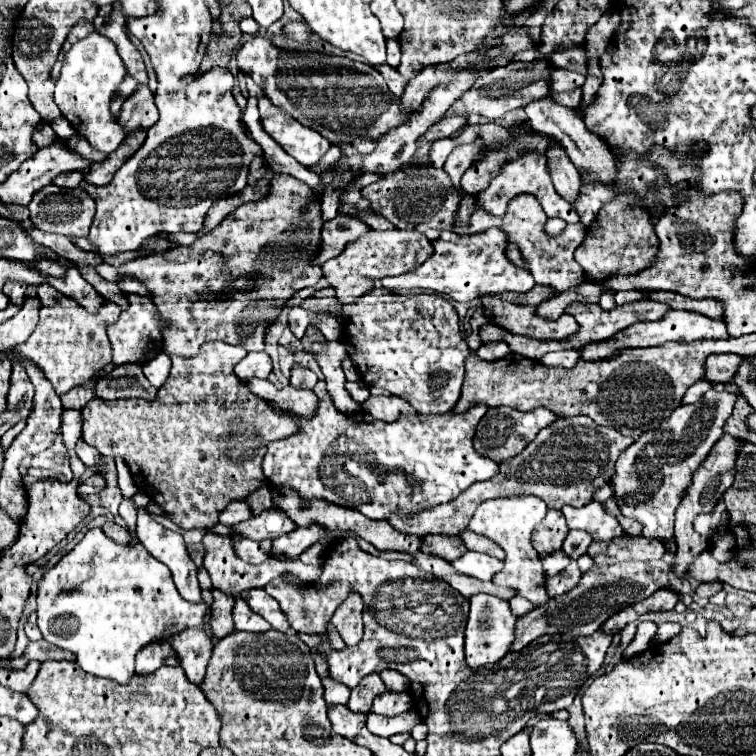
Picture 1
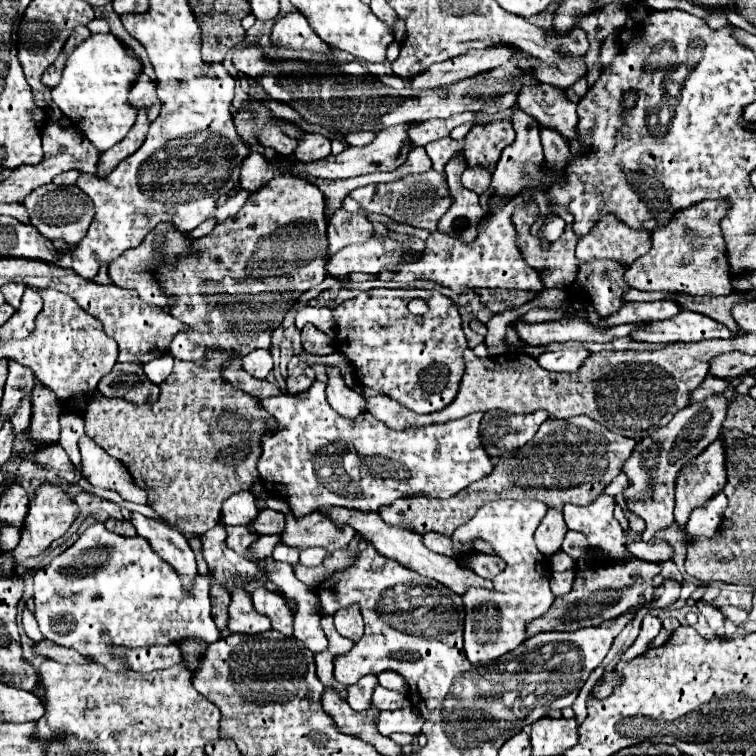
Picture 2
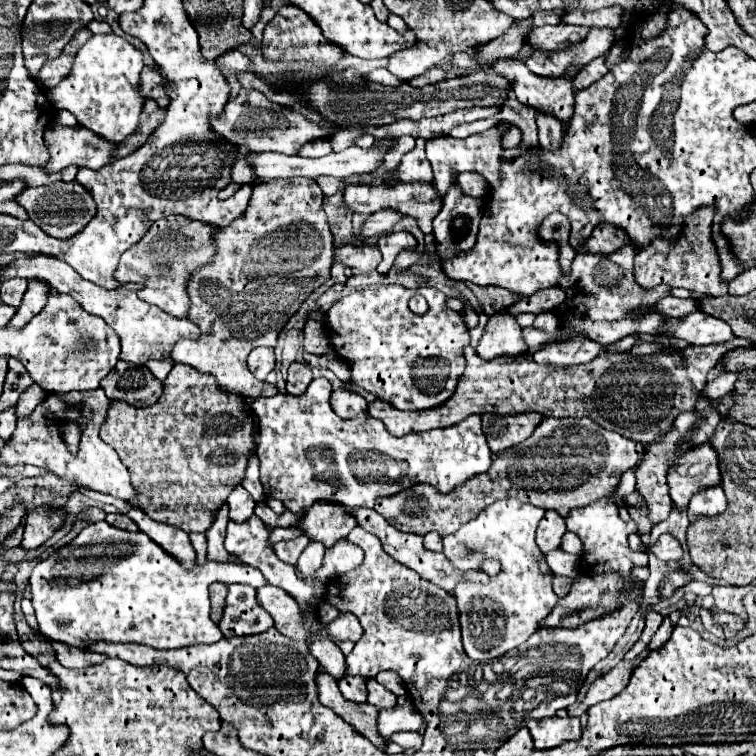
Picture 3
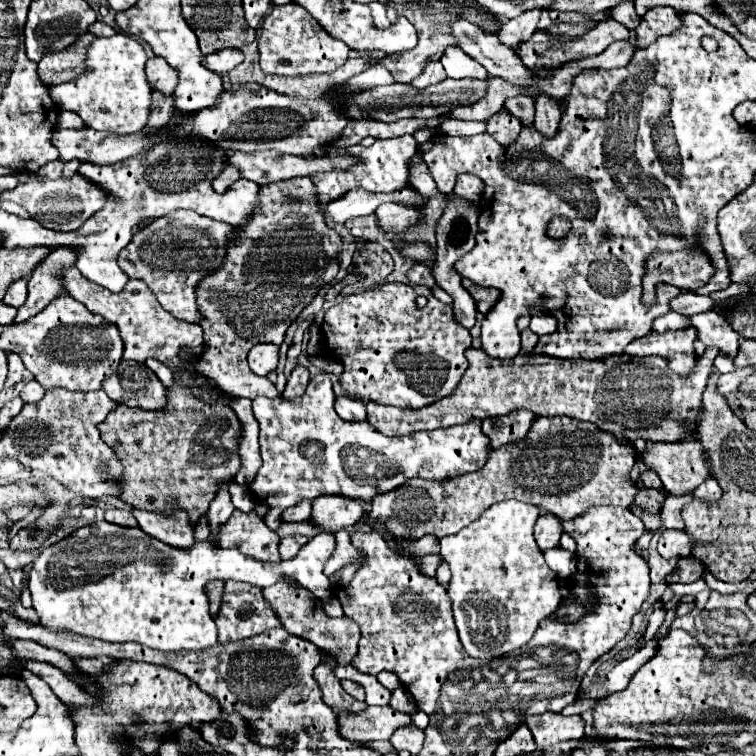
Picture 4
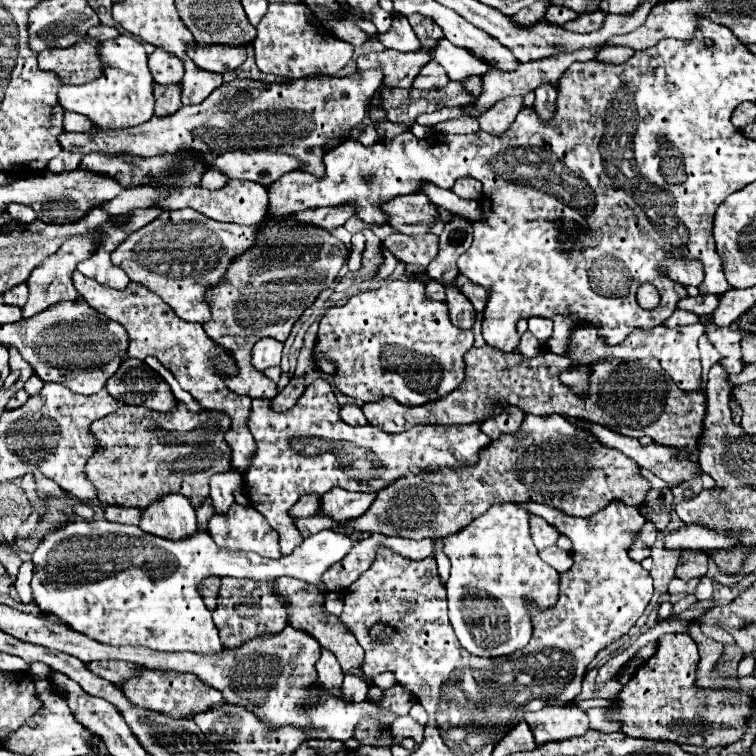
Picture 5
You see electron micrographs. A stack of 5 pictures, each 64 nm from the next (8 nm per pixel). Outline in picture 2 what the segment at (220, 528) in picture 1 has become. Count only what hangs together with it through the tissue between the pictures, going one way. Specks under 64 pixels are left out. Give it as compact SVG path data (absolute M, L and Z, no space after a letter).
M270 508L260 510L258 516L252 520L252 528L260 536L264 536L264 534L282 534L284 528L286 528L286 516L282 512L270 510Z

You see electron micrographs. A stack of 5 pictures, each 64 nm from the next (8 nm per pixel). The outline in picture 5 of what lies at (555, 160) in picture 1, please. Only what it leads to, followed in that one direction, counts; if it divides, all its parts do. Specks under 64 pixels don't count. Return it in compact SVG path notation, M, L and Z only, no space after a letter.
M542 84L536 92L536 102L534 102L534 112L538 112L538 116L542 118L542 122L550 120L550 116L554 114L554 100L556 100L556 90L550 84Z

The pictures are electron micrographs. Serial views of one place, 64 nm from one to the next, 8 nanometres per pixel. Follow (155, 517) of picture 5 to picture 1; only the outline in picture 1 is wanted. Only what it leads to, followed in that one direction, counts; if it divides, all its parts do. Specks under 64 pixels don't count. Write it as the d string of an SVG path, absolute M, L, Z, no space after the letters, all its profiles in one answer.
M142 506L138 508L136 532L138 532L140 544L170 568L180 596L188 602L202 600L198 580L196 580L196 566L188 556L182 534L162 528L154 518L148 516L146 508Z

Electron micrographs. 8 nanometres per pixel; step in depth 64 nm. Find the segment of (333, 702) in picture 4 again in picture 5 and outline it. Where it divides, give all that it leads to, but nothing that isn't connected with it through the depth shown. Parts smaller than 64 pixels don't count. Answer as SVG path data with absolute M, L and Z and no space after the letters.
M322 650L322 656L316 662L316 670L318 670L318 678L320 678L320 686L322 688L326 688L332 696L338 696L344 702L350 702L340 692L344 674L342 674L342 668L340 668L340 664L338 664L338 660L336 660L336 656L332 652Z

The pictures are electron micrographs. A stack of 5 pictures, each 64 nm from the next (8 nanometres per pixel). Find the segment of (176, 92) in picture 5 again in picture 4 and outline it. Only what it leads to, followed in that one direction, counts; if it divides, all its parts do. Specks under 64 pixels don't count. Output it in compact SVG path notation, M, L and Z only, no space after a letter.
M154 92L150 102L150 118L146 122L148 128L162 128L172 116L172 96L162 96L160 92Z

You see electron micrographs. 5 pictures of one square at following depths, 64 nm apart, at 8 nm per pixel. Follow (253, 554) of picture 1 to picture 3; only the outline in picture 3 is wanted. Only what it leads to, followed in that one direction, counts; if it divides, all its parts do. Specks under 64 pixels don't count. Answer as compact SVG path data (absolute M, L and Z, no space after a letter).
M288 526L288 528L274 528L274 530L270 530L270 544L276 544L276 542L280 542L280 540L292 540L292 538L296 538L298 536L298 528L294 526Z

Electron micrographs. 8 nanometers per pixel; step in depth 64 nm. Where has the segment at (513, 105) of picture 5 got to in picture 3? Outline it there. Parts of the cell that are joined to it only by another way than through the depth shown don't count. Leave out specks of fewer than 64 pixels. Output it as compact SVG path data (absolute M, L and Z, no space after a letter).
M512 126L512 128L504 134L504 138L502 138L502 146L504 146L504 148L516 148L518 142L520 142L520 130L518 130L516 126Z

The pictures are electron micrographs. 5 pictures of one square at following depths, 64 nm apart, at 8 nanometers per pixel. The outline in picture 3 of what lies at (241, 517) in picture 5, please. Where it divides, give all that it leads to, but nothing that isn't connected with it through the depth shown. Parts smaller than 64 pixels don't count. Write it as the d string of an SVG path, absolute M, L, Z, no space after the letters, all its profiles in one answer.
M252 516L252 518L248 518L248 520L242 522L242 524L228 522L228 532L226 532L224 546L226 546L226 550L228 550L230 554L236 554L242 562L252 564L254 568L258 568L258 570L266 576L268 584L278 586L278 588L286 590L290 596L294 596L294 600L298 600L298 606L300 606L302 616L308 616L312 610L314 610L314 612L318 610L320 600L314 596L312 588L306 588L306 584L304 584L302 580L298 580L296 570L294 570L290 564L278 560L278 556L274 554L274 550L268 546L268 528L262 524L262 520L260 520L258 516Z

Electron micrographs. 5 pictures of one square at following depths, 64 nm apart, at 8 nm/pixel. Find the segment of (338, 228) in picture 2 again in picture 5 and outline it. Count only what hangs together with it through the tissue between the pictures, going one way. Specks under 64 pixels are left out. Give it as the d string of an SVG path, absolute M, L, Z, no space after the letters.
M420 192L392 198L382 206L382 212L388 216L388 224L396 232L410 236L430 232L438 220L436 206Z

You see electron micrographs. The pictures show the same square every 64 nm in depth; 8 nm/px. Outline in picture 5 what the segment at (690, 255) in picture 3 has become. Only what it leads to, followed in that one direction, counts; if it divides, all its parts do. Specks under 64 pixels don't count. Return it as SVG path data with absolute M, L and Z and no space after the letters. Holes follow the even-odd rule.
M666 258L660 264L660 272L682 286L700 286L704 280L704 268L698 260ZM643 284L636 293L636 299L640 307L651 310L659 304L659 293L652 284Z

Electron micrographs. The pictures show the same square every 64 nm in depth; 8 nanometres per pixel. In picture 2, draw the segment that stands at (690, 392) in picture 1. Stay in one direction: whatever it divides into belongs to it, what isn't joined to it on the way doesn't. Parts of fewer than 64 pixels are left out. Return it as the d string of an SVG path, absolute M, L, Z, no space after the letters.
M708 376L708 378L690 394L690 398L692 398L692 402L702 402L702 400L704 400L706 396L710 396L710 394L724 394L726 386L728 386L726 380Z

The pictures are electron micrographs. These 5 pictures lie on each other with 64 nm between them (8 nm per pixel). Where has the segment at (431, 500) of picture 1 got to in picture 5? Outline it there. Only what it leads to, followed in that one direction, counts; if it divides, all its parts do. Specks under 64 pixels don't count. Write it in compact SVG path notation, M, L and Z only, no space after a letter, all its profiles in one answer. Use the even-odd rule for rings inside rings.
M328 380L312 382L288 412L274 412L270 400L252 400L248 426L258 444L258 452L244 474L244 490L250 496L252 506L280 534L282 556L288 556L304 540L288 514L300 496L320 496L330 488L380 492L410 472L422 474L442 468L458 470L462 466L476 464L478 452L490 444L490 438L480 430L480 424L416 426L402 434L386 434L374 426L348 426L342 422L338 410L338 402ZM440 430L442 436L438 434ZM360 446L368 450L358 450ZM366 452L368 458L364 458Z

